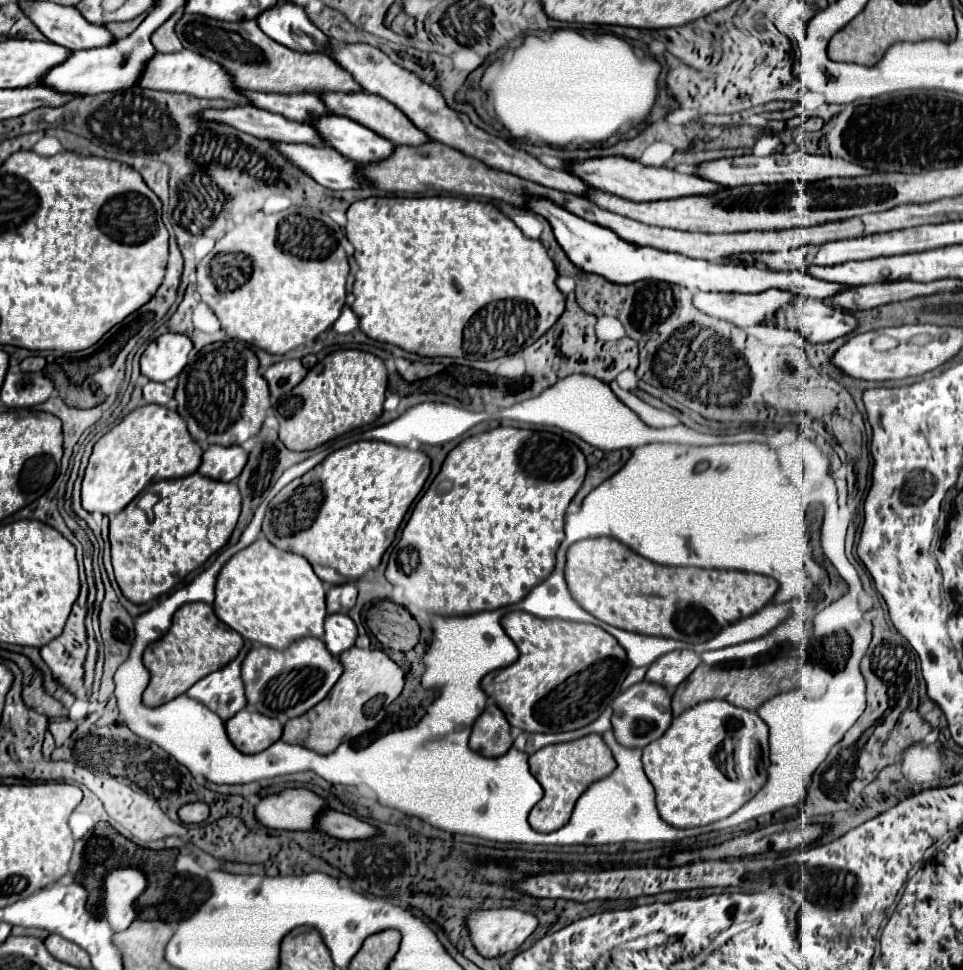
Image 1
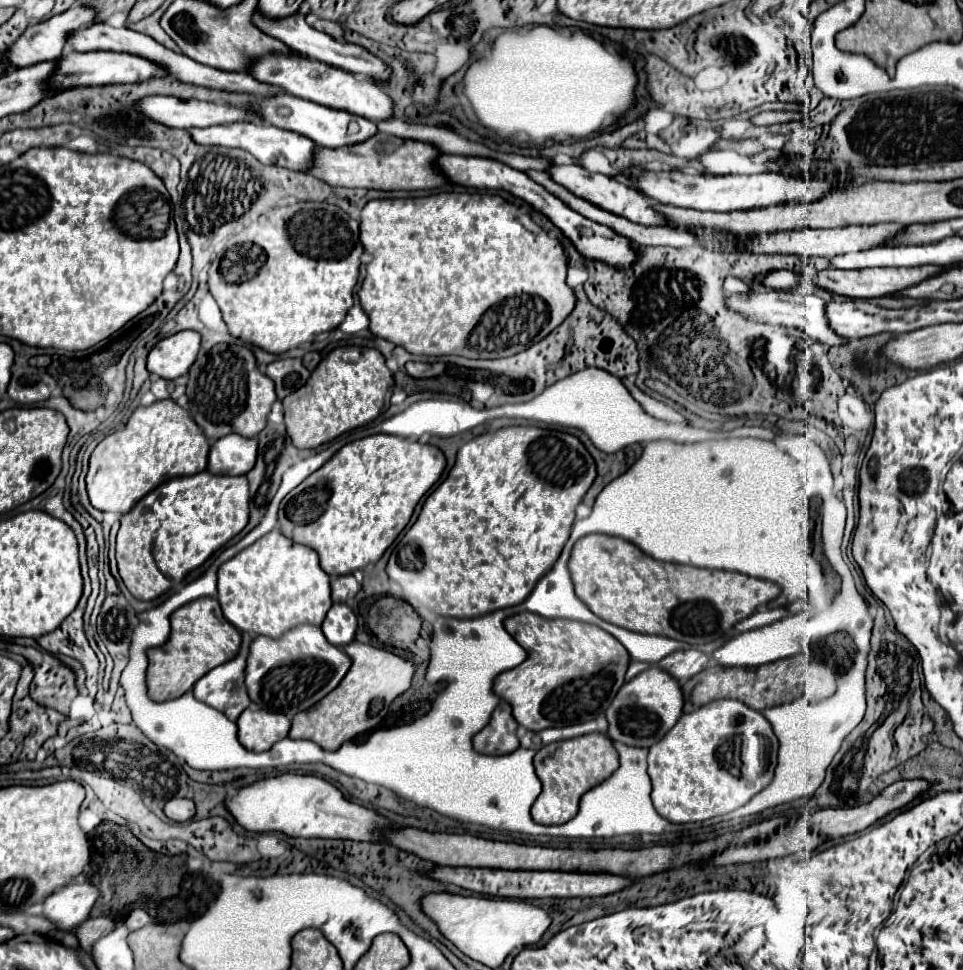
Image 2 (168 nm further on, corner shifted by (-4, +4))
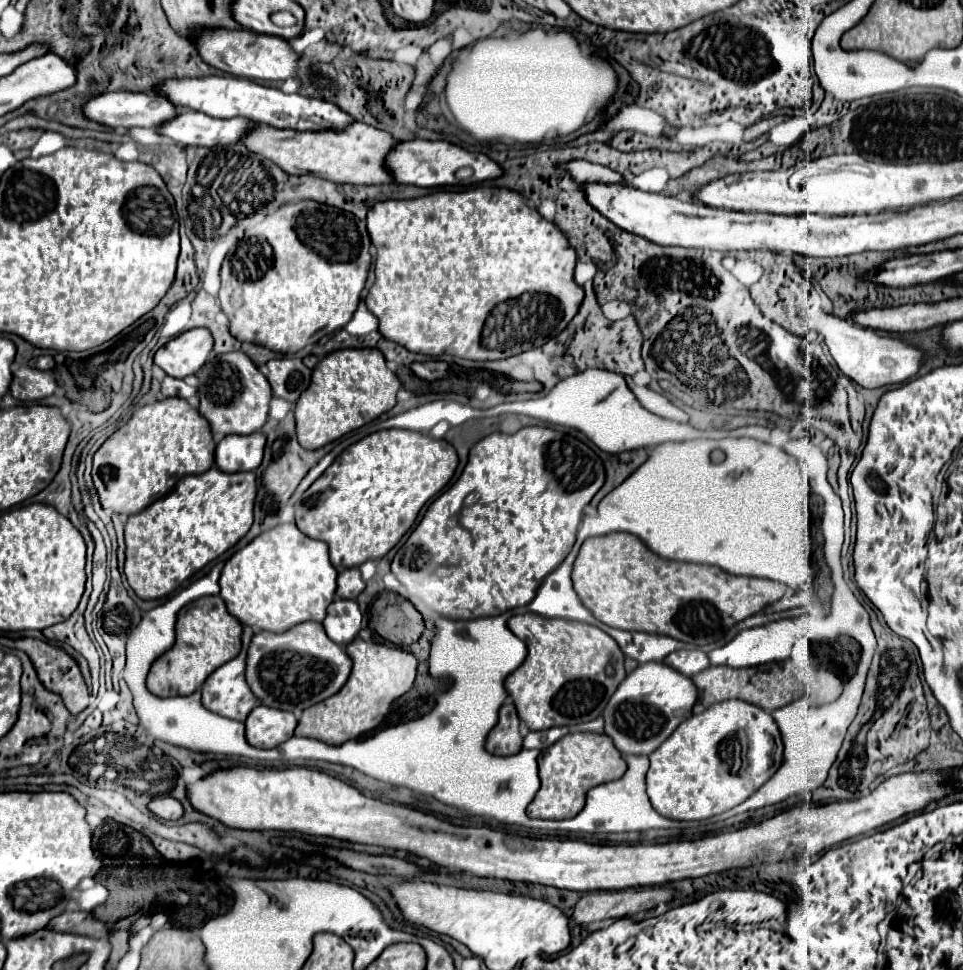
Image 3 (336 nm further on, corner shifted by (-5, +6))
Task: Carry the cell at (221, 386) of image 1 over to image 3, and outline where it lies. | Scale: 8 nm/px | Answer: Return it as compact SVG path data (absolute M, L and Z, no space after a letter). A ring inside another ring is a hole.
M229 351L209 359L197 373L199 413L209 421L213 431L225 435L249 435L259 431L269 415L269 401L273 397L267 377L253 365L243 351Z

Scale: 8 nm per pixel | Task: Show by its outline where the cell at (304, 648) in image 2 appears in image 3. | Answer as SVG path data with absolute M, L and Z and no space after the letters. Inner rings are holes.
M305 621L285 633L259 631L249 645L245 679L263 705L293 711L299 717L303 709L335 695L349 673L351 659L345 649L327 637L321 623Z

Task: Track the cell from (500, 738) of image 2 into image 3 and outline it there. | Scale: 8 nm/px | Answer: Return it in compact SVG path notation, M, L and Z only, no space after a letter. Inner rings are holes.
M505 701L499 709L499 721L489 731L485 749L495 755L515 755L521 751L521 733L519 733L519 717L515 705Z

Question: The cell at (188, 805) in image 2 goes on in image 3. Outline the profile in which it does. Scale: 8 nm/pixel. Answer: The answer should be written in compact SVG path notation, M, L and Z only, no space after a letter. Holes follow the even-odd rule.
M155 797L149 803L149 809L161 819L181 819L183 817L183 805L173 797Z

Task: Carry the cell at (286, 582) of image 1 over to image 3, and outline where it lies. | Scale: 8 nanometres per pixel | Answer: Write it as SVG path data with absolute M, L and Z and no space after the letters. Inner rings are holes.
M285 523L279 527L273 527L259 537L255 537L249 545L239 549L223 567L221 571L221 597L227 605L227 611L243 625L249 625L253 629L265 629L271 633L283 633L297 623L303 621L323 621L327 605L335 597L335 579L337 571L329 563L327 545L323 541L309 539L303 535L295 523Z

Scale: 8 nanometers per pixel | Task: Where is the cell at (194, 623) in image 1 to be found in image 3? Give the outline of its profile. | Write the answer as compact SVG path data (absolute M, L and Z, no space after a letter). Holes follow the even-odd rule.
M201 597L187 603L177 613L177 639L169 651L155 659L147 675L147 689L157 697L191 695L205 679L231 657L239 655L241 649L241 623L227 613L225 601L217 597Z

